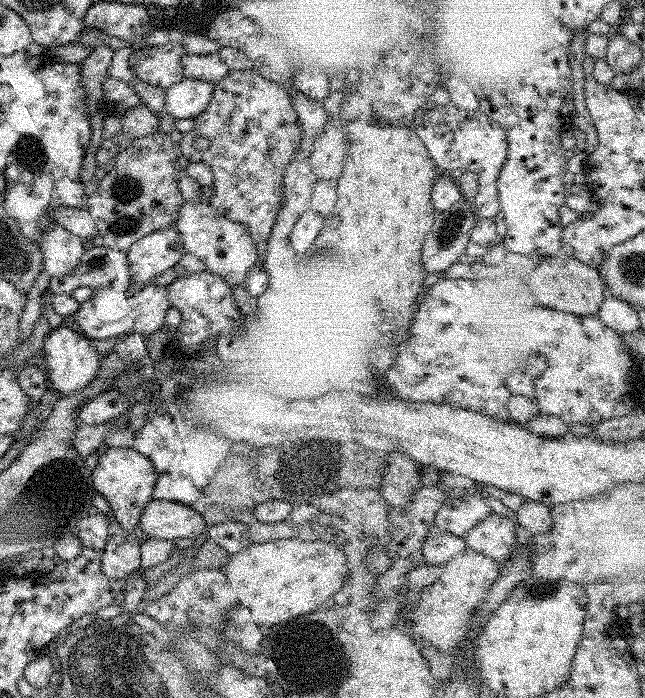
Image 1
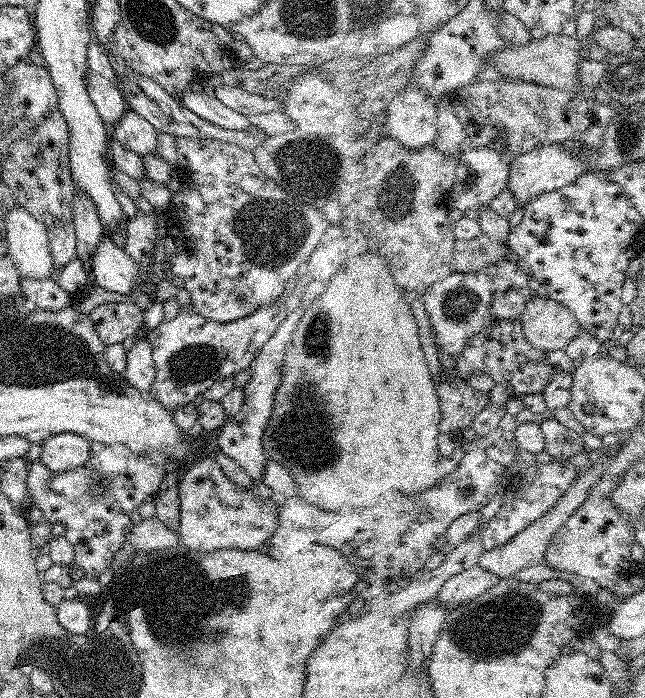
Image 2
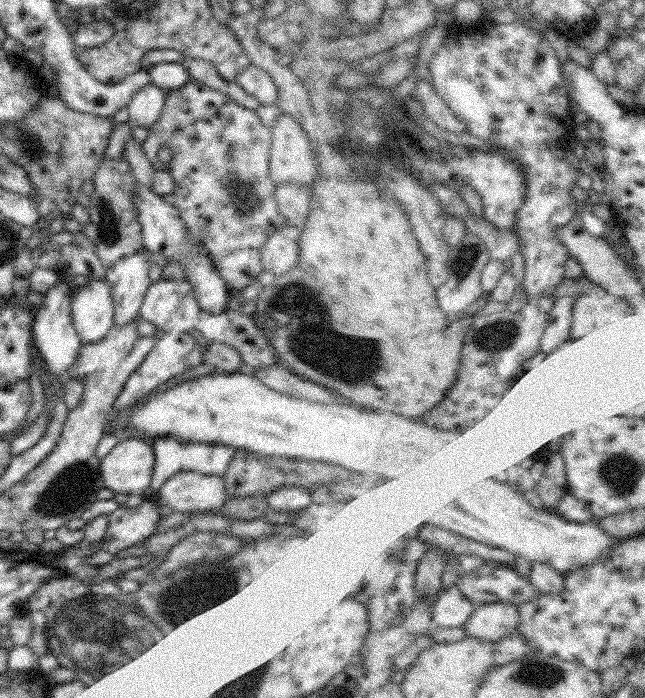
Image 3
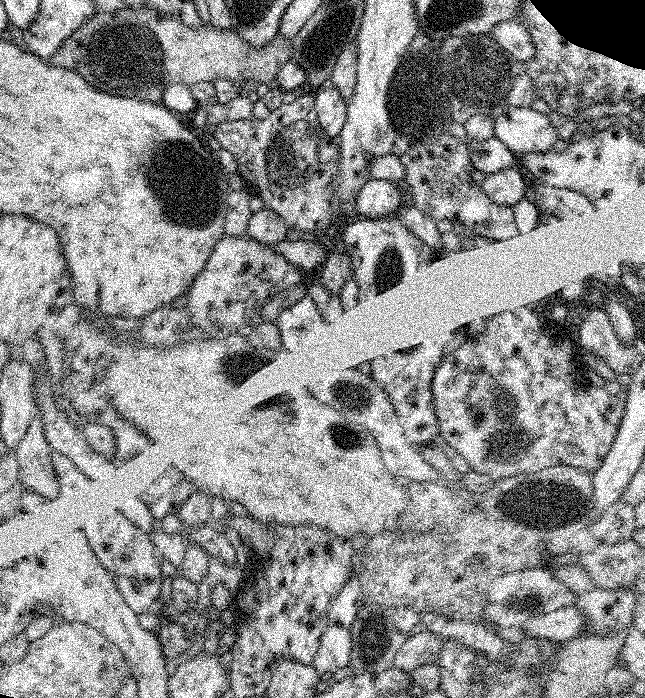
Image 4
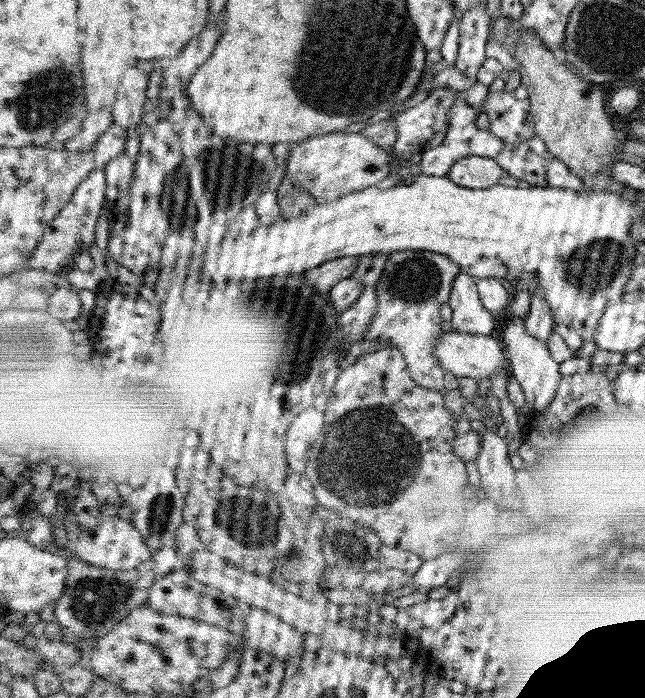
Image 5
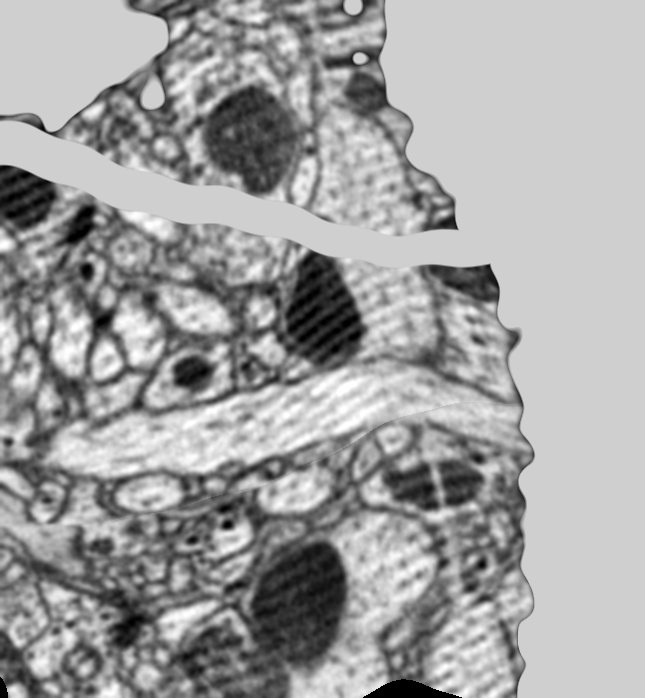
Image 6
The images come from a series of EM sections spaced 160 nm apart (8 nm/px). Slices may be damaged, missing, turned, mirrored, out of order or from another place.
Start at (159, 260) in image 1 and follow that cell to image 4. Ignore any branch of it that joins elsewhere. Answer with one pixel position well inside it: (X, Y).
(377, 197)

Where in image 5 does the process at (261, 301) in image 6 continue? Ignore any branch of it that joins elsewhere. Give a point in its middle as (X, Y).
(356, 319)

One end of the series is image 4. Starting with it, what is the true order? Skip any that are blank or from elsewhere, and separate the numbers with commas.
4, 2, 5, 6, 3, 1

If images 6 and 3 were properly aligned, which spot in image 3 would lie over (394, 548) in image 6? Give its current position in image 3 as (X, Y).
(328, 627)

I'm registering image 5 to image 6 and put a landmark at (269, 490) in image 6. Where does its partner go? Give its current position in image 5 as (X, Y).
(384, 157)

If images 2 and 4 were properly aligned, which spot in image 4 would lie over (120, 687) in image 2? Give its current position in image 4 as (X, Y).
(95, 67)

